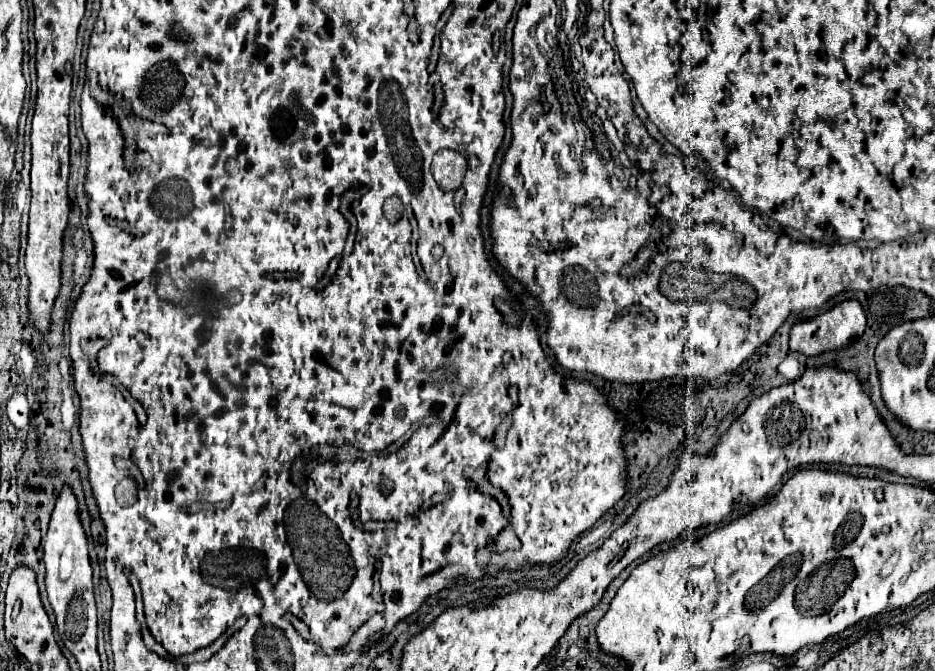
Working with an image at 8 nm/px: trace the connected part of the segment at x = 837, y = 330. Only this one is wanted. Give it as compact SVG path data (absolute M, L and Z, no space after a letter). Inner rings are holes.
M845 300L845 302L837 304L835 308L831 308L829 312L813 318L813 320L793 324L791 334L789 334L789 348L793 352L805 354L805 356L817 356L817 354L823 354L827 350L845 348L851 342L855 342L857 338L861 338L865 324L867 324L867 320L865 320L865 312L863 312L861 304L857 300Z

